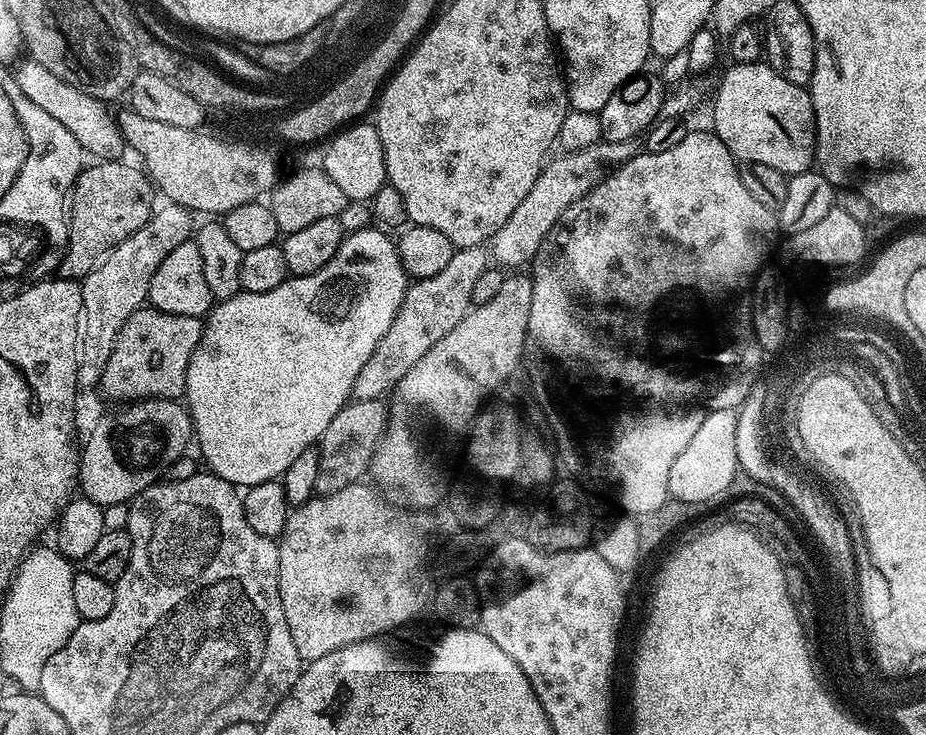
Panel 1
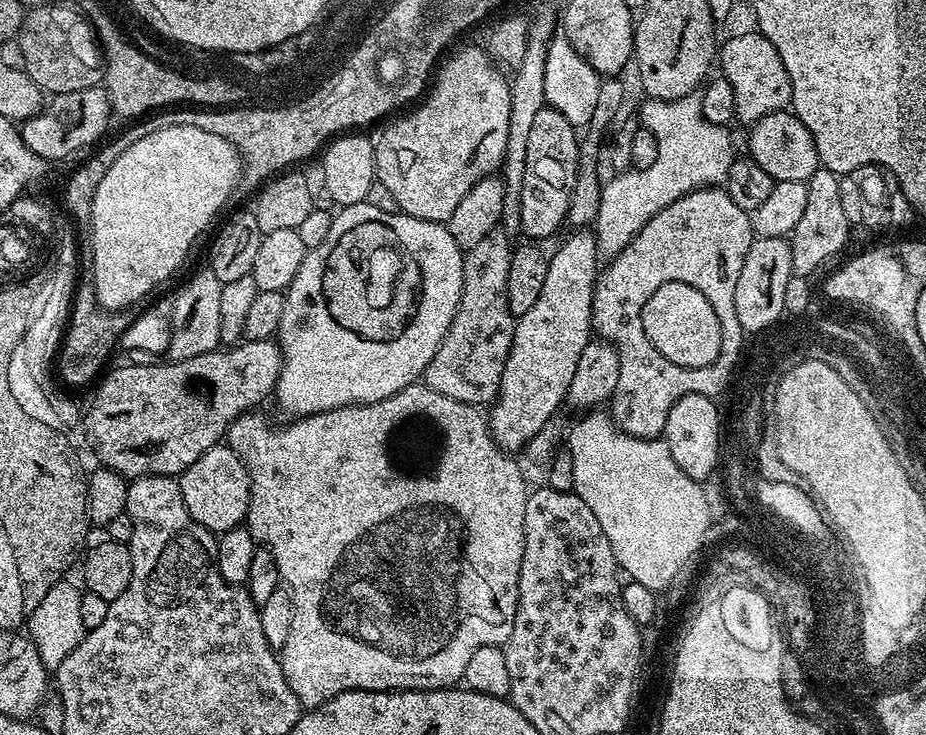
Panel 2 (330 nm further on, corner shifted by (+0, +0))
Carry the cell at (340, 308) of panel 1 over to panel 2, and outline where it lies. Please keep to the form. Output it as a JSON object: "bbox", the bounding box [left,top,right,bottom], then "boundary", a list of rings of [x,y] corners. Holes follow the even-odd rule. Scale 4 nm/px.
{"bbox":[274,202,464,417],"boundary":[[[366,202],[341,207],[332,217],[330,234],[326,234],[326,239],[320,245],[309,248],[308,253],[304,255],[302,266],[298,266],[298,274],[294,274],[294,282],[284,292],[282,322],[278,333],[284,365],[276,383],[274,400],[280,403],[281,410],[288,415],[285,417],[316,416],[319,412],[345,408],[351,404],[373,404],[382,398],[390,398],[390,394],[398,394],[398,390],[406,386],[417,383],[423,377],[430,358],[434,358],[438,346],[442,346],[452,320],[456,317],[460,305],[463,269],[464,252],[454,242],[454,238],[450,238],[443,223],[419,220],[413,216],[406,216],[401,211],[386,214],[386,210],[378,210],[378,206],[370,206]]]}

